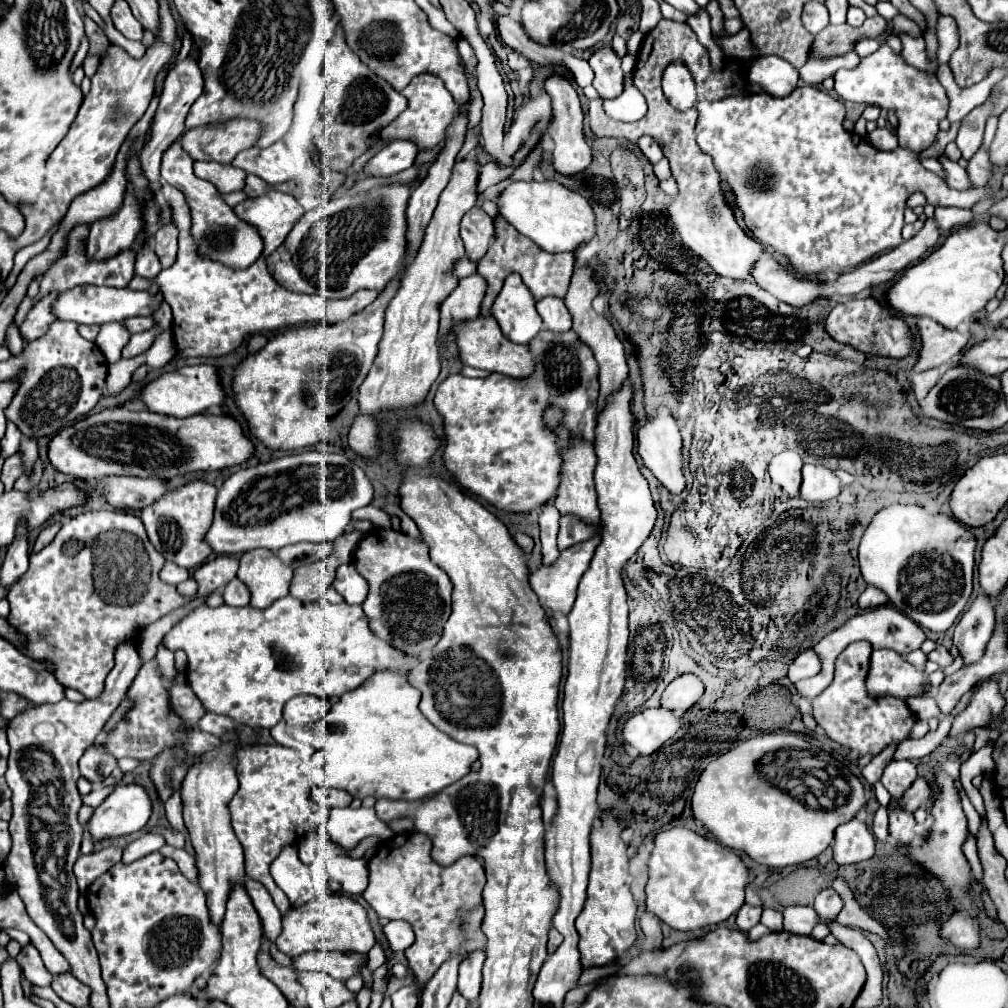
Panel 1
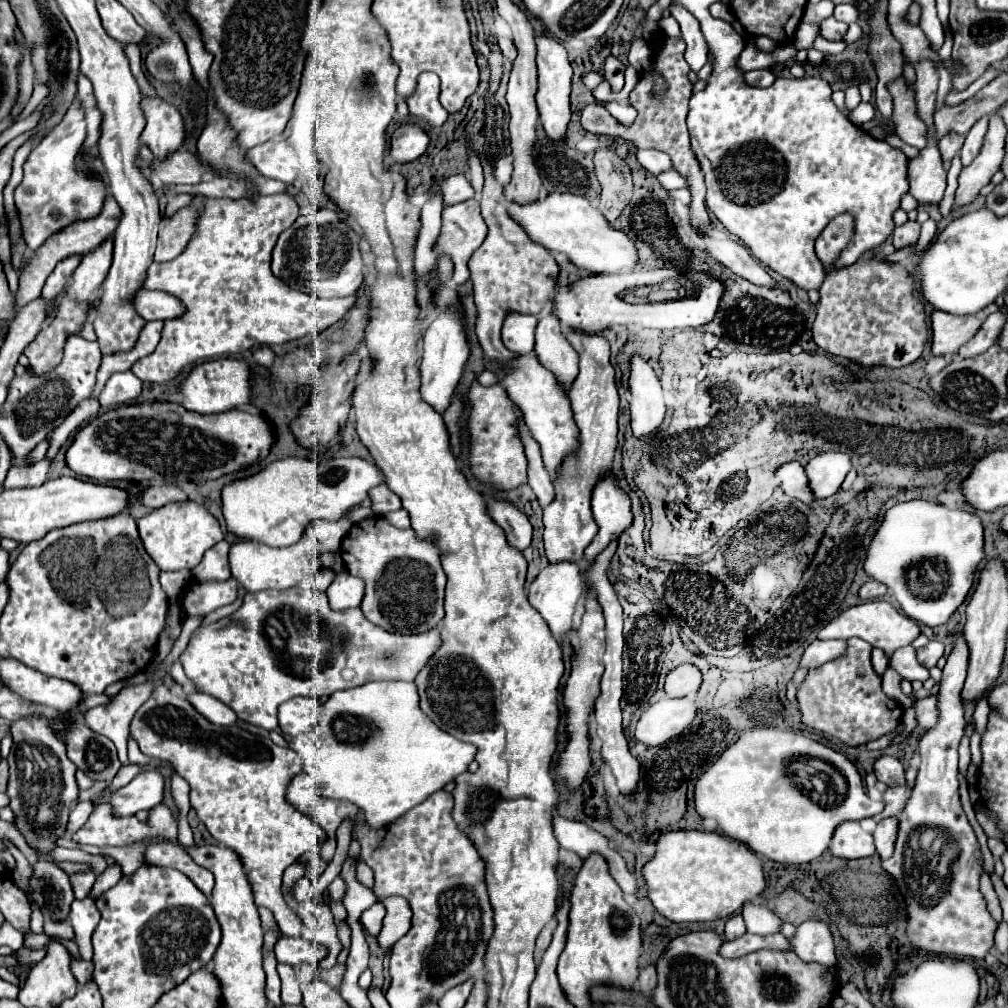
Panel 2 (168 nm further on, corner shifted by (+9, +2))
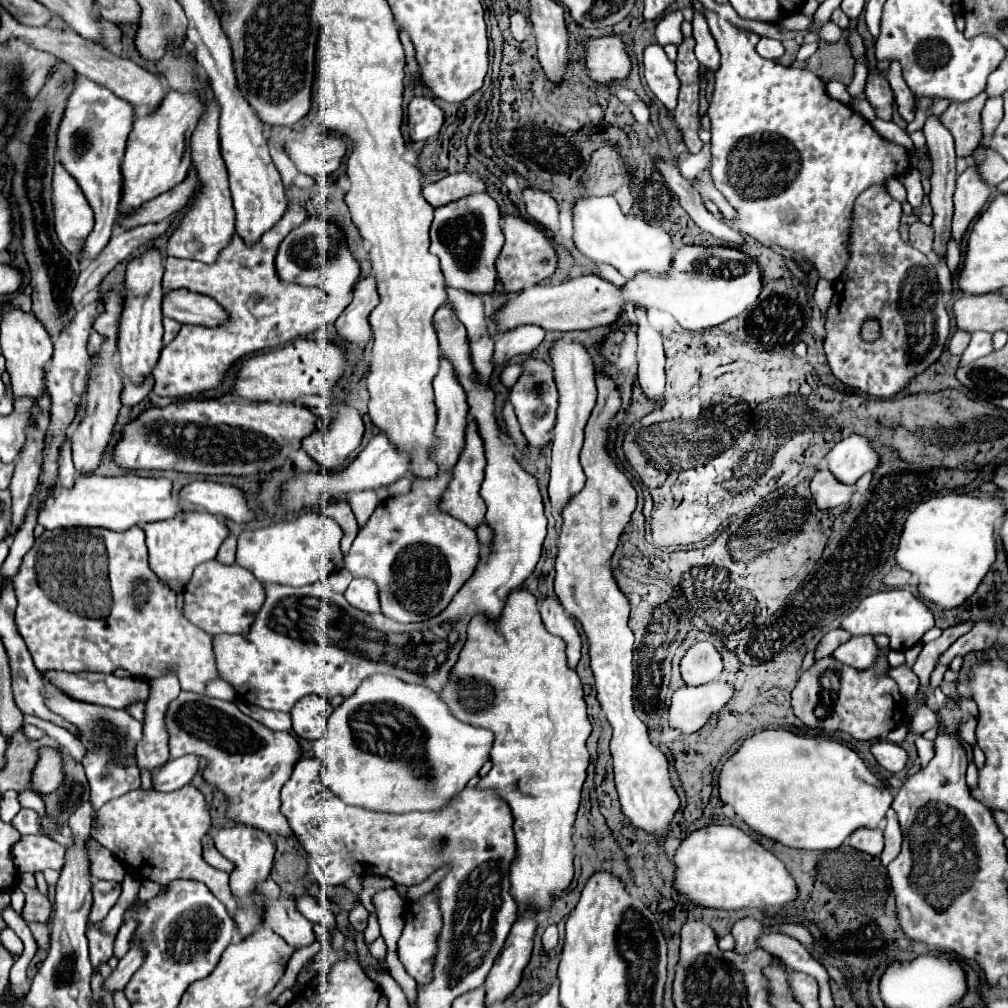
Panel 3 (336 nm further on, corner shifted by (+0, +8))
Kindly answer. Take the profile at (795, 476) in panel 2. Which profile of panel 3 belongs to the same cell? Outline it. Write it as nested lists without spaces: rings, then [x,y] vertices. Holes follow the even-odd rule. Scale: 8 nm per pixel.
[[[825,466],[821,470],[817,470],[811,480],[811,494],[813,494],[813,500],[819,510],[847,504],[851,498],[851,492],[853,492],[853,488],[837,482]]]

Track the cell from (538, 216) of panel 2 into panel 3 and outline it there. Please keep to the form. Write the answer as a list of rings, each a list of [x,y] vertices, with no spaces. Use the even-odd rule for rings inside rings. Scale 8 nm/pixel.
[[[613,196],[577,198],[571,208],[571,218],[575,226],[575,248],[589,260],[615,266],[623,278],[631,278],[641,270],[653,274],[665,274],[669,270],[675,250],[669,234],[659,226],[651,226],[639,218],[625,216]]]

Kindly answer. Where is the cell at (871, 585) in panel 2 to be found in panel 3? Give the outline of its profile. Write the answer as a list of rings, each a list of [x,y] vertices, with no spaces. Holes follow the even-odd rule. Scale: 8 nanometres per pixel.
[[[893,568],[893,570],[883,578],[883,584],[885,584],[885,586],[891,586],[891,588],[901,588],[901,586],[909,584],[909,578],[911,578],[909,572]]]

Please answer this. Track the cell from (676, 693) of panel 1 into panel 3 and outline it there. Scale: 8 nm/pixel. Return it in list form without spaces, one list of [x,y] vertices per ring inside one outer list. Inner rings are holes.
[[[697,642],[681,658],[681,678],[687,686],[713,682],[723,670],[721,654],[711,642]]]

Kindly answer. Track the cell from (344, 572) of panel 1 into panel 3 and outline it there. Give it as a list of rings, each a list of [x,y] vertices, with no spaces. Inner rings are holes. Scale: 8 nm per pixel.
[[[353,578],[351,584],[347,586],[345,594],[347,602],[359,610],[365,612],[379,612],[379,596],[377,596],[377,586],[369,578]]]

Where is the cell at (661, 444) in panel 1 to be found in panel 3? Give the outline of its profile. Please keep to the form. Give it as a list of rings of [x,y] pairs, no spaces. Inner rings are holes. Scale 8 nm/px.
[[[635,310],[639,312],[639,330],[637,330],[637,360],[639,360],[639,386],[645,392],[645,396],[653,402],[661,400],[665,394],[665,354],[663,354],[663,344],[661,344],[661,334],[649,326],[645,318],[645,310]]]

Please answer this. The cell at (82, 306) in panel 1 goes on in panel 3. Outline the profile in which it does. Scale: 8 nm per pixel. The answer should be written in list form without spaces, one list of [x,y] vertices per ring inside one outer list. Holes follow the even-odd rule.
[[[171,290],[163,296],[163,316],[177,320],[179,324],[219,326],[227,314],[213,300],[191,290]]]

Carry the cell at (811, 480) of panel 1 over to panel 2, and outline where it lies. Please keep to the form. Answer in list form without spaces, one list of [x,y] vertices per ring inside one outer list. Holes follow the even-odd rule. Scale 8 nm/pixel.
[[[824,452],[812,458],[806,464],[806,474],[810,478],[810,488],[814,496],[816,498],[834,496],[840,490],[850,468],[852,468],[850,456],[842,452]]]

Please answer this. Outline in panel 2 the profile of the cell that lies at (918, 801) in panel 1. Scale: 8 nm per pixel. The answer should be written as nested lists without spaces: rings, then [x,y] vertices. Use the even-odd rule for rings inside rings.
[[[754,728],[744,732],[736,744],[698,778],[694,802],[702,818],[718,820],[720,834],[780,864],[804,864],[822,856],[838,824],[876,816],[884,808],[882,802],[868,798],[856,766],[844,754],[802,736],[802,732],[776,728]],[[795,756],[824,758],[836,766],[848,784],[848,794],[840,806],[822,808],[794,784],[792,776],[788,776],[788,764]]]

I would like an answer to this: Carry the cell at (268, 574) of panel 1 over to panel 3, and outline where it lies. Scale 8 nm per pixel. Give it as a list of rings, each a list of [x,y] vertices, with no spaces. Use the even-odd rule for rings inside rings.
[[[305,512],[293,520],[271,524],[259,530],[241,532],[237,542],[237,564],[253,572],[253,576],[263,584],[313,584],[317,580],[325,580],[329,572],[343,568],[343,554],[339,550],[341,538],[341,526],[335,520],[331,520],[323,512]]]

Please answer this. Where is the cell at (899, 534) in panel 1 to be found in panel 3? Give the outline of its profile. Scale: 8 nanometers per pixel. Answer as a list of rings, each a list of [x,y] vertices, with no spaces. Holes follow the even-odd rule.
[[[945,494],[945,496],[933,496],[921,504],[915,506],[915,510],[907,516],[903,524],[903,532],[899,536],[899,544],[895,550],[895,564],[901,570],[909,570],[917,580],[919,596],[927,602],[937,604],[943,610],[951,610],[961,606],[981,584],[985,574],[989,572],[991,564],[995,562],[995,524],[1001,522],[1005,516],[1005,508],[1001,500],[993,498],[975,498],[967,494]]]

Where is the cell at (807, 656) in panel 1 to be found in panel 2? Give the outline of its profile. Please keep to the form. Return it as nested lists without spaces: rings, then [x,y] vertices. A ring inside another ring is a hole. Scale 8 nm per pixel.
[[[814,640],[802,660],[800,660],[800,666],[806,666],[806,668],[818,668],[820,664],[826,664],[826,660],[836,660],[840,656],[844,656],[844,648],[846,648],[846,640]]]

